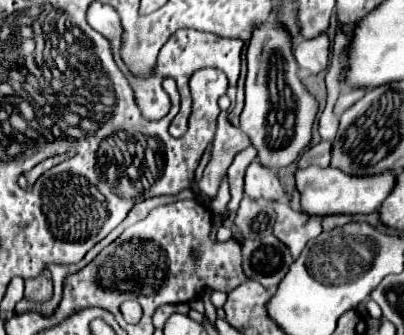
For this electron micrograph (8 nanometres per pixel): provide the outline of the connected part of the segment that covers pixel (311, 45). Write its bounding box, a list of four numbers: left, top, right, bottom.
[294,33,330,73]

